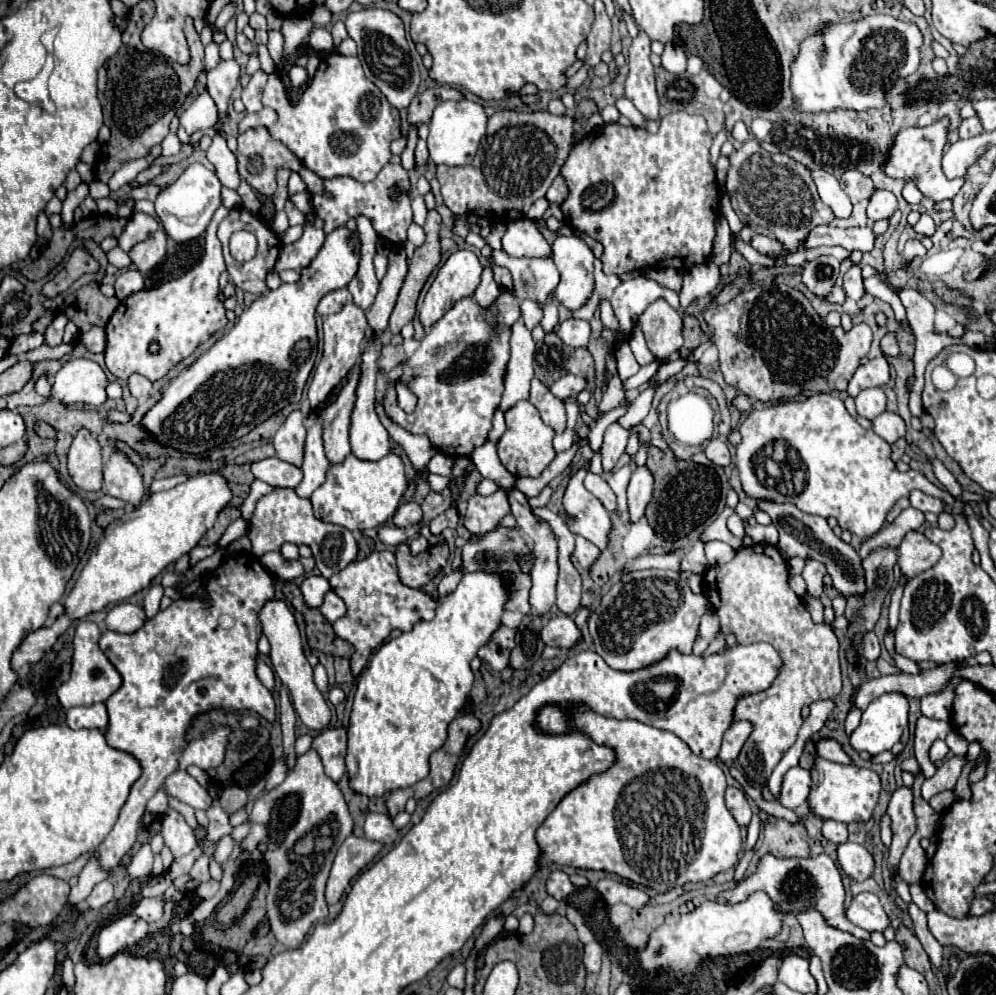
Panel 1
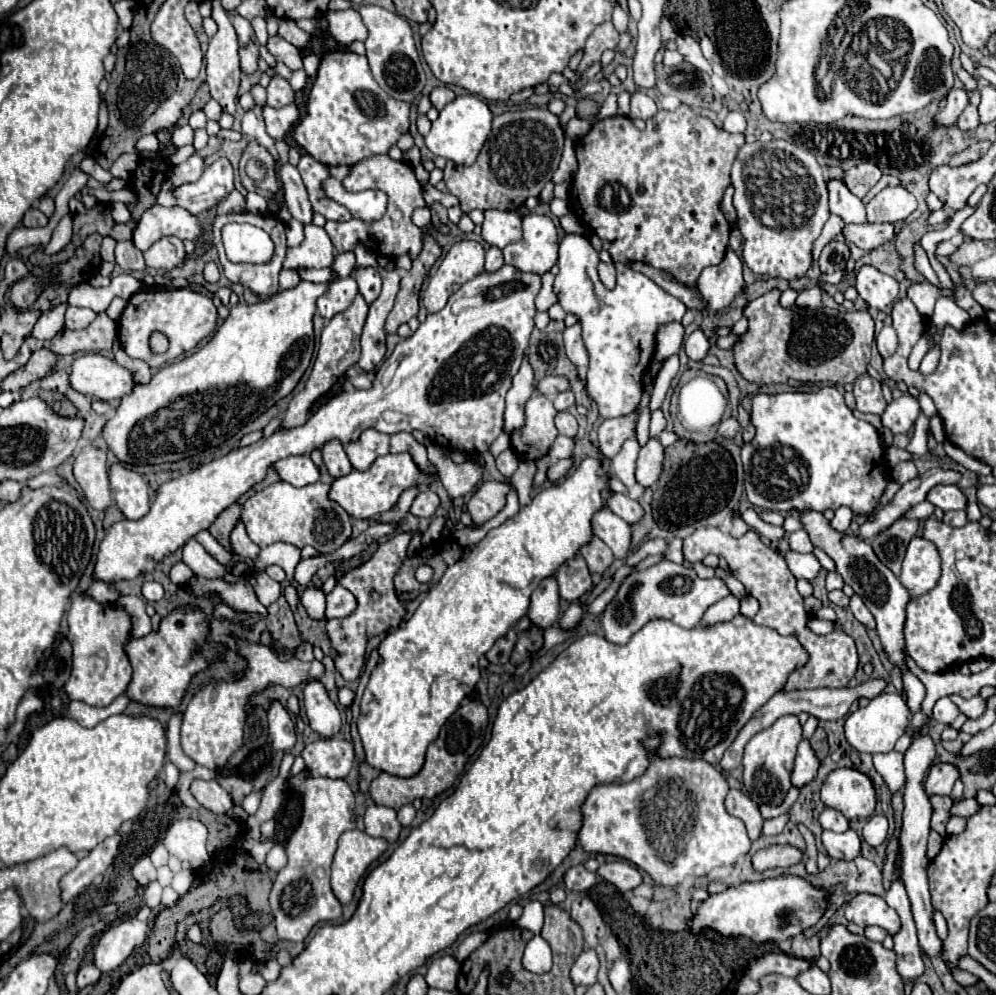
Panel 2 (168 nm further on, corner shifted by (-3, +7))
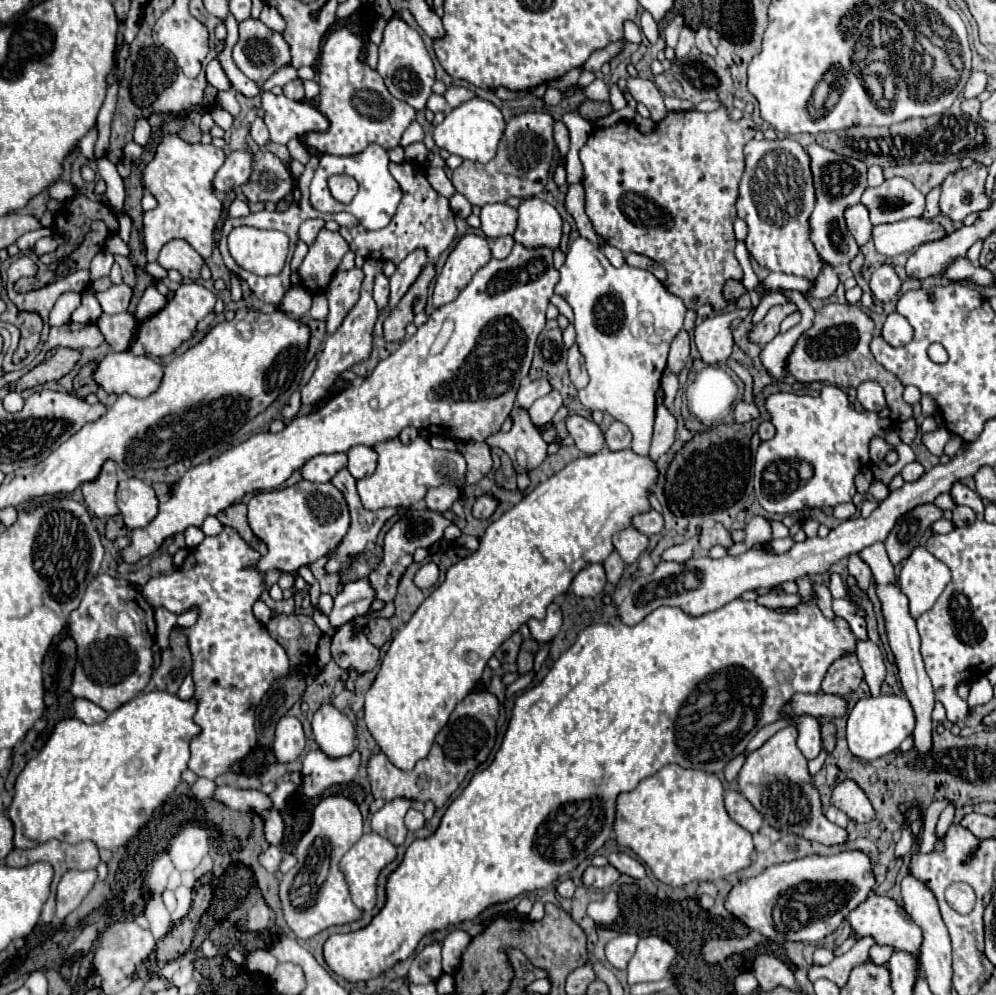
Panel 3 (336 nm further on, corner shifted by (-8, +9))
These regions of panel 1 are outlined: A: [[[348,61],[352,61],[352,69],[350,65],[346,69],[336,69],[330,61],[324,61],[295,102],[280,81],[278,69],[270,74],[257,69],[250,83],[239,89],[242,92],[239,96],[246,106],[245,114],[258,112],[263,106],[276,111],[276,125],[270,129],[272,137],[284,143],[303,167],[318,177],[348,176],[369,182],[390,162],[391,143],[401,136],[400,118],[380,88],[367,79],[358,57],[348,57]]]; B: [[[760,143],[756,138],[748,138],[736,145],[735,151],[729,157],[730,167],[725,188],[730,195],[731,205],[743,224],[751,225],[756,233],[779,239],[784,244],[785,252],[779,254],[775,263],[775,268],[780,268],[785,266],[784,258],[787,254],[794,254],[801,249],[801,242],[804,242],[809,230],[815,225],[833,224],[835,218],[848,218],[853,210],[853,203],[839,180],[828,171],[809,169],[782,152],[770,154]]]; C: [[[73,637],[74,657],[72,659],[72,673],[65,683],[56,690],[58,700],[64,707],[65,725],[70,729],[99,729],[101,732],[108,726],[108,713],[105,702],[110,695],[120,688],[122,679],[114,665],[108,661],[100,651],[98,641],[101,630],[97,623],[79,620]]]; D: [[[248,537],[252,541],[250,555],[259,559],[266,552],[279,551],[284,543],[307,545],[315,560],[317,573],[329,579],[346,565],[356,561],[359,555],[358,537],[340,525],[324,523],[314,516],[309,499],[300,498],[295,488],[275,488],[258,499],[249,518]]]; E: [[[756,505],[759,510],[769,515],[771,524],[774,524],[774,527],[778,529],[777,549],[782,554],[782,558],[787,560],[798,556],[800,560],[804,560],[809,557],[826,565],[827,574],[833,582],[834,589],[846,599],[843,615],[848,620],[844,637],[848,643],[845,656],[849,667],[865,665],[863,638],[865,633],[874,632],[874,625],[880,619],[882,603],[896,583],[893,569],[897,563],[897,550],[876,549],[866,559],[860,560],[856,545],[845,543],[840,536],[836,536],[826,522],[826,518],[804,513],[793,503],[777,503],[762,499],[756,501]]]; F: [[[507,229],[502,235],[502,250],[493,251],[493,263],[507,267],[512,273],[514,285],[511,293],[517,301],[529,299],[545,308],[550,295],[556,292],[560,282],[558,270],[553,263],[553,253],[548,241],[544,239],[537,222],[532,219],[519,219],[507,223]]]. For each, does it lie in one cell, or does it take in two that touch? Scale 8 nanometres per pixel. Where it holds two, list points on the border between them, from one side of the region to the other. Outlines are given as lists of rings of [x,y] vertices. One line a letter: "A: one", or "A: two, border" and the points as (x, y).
A: two, border (268, 74), (260, 98), (262, 106)
B: two, border (809, 169), (808, 171), (815, 184), (819, 198), (835, 217)
C: two, border (104, 702), (72, 706), (66, 710)
D: one
E: two, border (862, 560), (864, 591), (859, 594), (848, 594), (845, 596)
F: two, border (502, 250), (508, 255), (515, 257), (551, 258)

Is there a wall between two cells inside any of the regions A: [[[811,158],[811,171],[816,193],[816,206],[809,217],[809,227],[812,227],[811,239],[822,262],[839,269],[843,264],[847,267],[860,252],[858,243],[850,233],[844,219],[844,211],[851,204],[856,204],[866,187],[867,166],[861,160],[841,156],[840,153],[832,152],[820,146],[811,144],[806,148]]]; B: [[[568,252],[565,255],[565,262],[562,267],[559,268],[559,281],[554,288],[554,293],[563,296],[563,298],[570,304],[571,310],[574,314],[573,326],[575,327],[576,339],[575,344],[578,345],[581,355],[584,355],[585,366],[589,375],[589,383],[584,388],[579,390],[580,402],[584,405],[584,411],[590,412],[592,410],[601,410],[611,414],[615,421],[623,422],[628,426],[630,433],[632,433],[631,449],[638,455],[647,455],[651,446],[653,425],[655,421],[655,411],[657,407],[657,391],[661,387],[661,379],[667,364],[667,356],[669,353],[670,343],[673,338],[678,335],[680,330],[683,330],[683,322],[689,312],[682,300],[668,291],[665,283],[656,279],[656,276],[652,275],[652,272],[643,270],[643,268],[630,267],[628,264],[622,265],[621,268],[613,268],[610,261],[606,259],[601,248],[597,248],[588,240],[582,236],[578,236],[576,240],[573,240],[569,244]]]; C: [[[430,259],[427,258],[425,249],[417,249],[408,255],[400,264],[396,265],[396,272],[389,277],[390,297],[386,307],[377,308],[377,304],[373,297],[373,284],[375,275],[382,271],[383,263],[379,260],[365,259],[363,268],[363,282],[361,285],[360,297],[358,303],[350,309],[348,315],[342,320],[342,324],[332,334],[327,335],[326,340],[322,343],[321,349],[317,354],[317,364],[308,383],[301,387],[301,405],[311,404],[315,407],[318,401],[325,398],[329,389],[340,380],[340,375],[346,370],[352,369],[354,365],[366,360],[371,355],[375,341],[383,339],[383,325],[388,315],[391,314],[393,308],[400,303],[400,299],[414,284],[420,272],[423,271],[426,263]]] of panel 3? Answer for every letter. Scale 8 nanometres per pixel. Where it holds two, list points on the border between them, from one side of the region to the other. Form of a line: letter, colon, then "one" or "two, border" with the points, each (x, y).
A: one
B: one
C: two, border (379, 309), (372, 329), (372, 337), (375, 340)

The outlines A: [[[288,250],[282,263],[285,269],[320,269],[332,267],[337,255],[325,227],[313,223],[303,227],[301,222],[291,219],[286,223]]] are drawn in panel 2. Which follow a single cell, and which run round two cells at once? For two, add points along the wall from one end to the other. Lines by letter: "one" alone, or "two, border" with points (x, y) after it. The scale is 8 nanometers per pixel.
A: two, border (304, 227), (303, 239), (296, 246), (288, 247)

